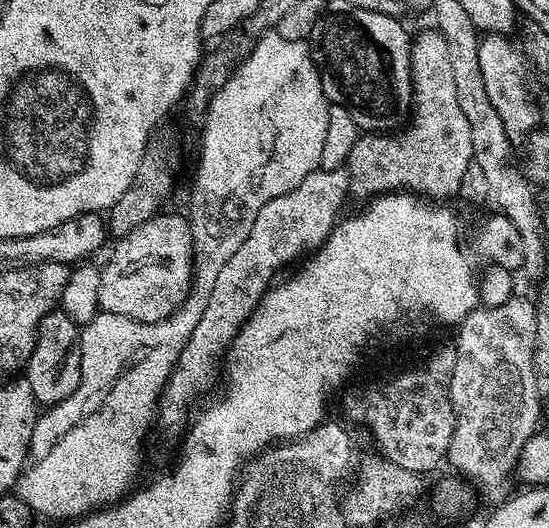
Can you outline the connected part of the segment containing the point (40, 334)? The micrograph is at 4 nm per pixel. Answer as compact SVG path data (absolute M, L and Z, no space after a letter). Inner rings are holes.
M58 307L52 313L48 313L39 323L37 328L37 341L33 344L33 350L29 356L29 362L25 364L23 379L31 387L35 399L42 406L57 405L63 399L67 399L79 387L81 378L81 329L76 321L72 321L65 314L65 310Z

